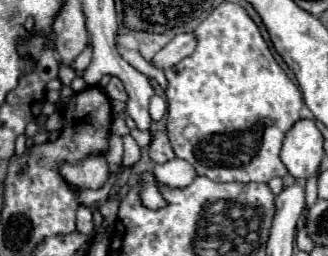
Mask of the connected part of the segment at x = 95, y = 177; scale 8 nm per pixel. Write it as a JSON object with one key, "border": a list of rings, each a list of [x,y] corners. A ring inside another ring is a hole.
{"border":[[[103,155],[88,157],[77,165],[62,162],[58,172],[66,182],[92,190],[100,188],[108,180],[108,164]]]}

